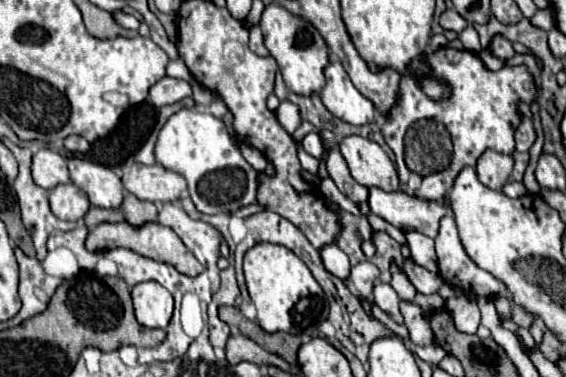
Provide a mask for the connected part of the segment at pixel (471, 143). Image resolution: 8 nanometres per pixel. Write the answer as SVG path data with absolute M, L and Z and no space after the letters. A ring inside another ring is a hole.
M450 46L438 48L434 54L430 54L428 64L430 64L430 70L452 88L450 100L430 102L430 98L426 98L426 94L422 94L422 90L418 88L414 78L402 76L400 102L390 112L390 118L384 120L382 134L384 134L386 144L396 154L401 190L406 188L408 194L414 194L414 196L424 198L424 200L442 200L450 192L460 170L466 166L476 166L476 160L482 156L484 150L492 148L492 150L502 152L502 154L514 152L514 132L522 122L522 114L518 110L518 104L524 102L530 106L530 104L538 102L540 96L538 96L538 86L534 82L534 76L530 74L528 66L524 66L524 64L522 66L508 66L508 68L494 72L494 70L488 70L484 66L484 62L480 60L480 56L476 52L456 50ZM418 120L442 122L446 126L446 130L452 134L454 154L452 154L452 162L448 168L444 168L442 172L434 172L434 174L423 177L420 188L408 190L406 182L408 182L411 172L404 162L404 136L406 136L408 128Z

